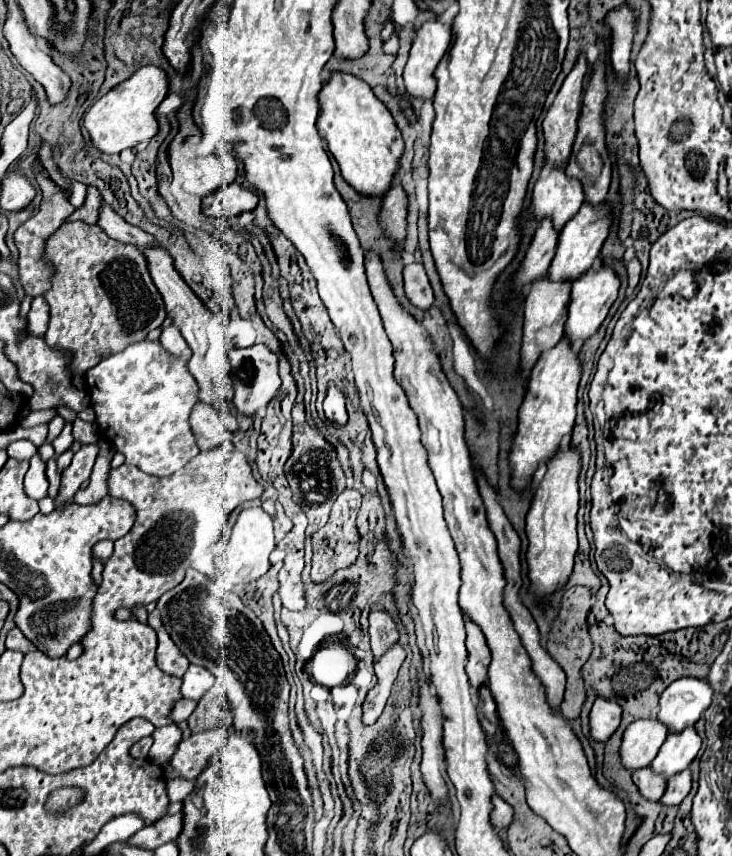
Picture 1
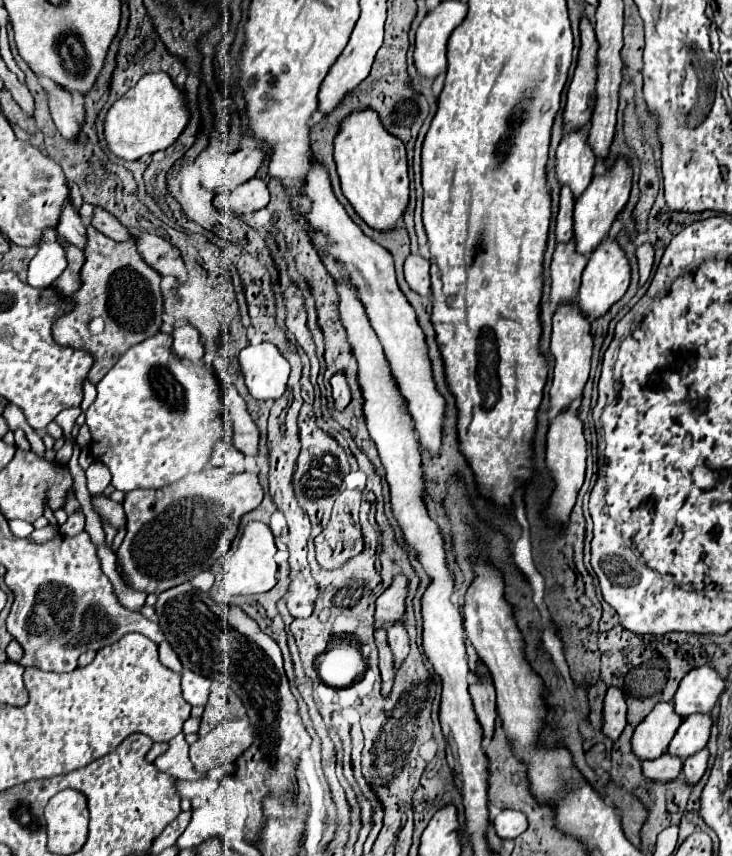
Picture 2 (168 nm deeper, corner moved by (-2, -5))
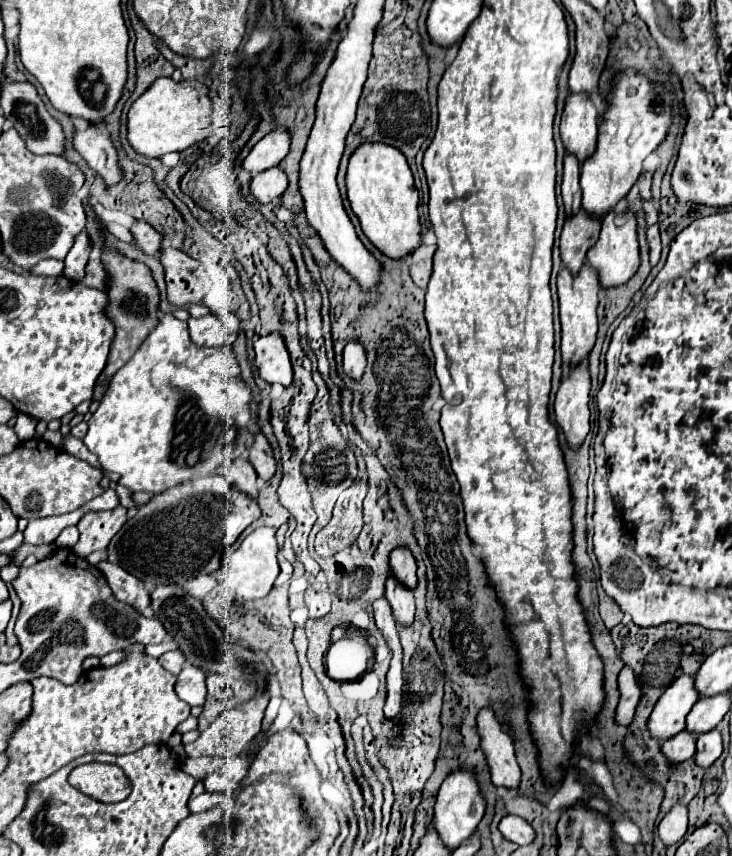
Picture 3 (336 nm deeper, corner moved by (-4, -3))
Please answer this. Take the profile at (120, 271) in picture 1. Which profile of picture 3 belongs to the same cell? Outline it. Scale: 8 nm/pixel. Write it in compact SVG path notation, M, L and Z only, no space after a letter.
M109 246L101 248L101 260L103 260L105 272L107 272L105 294L109 298L109 302L105 306L105 316L115 324L115 338L111 342L111 350L109 350L109 358L103 368L103 374L95 382L95 392L93 392L95 400L101 400L113 374L133 356L137 346L141 346L141 342L149 336L149 330L153 330L153 326L157 326L157 322L159 322L159 316L157 316L159 290L151 276L151 270L145 264L131 260L125 254L121 254L117 248L109 248Z

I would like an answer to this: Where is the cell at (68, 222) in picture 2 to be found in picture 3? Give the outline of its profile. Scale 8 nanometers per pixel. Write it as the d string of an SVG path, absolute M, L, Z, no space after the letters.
M83 230L83 234L77 234L73 248L65 256L65 270L63 270L63 274L67 278L79 282L79 278L83 278L83 274L85 274L85 264L89 260L91 250L93 250L91 238L89 238L87 230Z

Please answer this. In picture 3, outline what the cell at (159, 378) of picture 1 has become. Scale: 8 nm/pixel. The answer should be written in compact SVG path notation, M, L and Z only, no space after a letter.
M163 314L155 330L145 338L131 360L111 378L99 408L89 418L89 430L83 444L99 458L101 468L123 476L123 486L133 492L163 492L197 474L211 474L219 464L235 458L235 424L237 456L245 450L249 422L251 390L239 376L235 356L225 348L197 348L189 342L187 322Z

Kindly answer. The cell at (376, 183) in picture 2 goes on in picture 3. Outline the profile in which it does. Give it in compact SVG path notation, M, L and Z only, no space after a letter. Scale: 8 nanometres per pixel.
M363 142L353 150L347 166L347 198L357 214L365 236L389 258L411 254L421 244L421 224L417 214L419 192L411 168L401 150L381 142Z

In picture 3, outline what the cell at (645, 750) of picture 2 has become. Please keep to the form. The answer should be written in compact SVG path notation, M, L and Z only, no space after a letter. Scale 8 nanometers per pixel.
M683 674L661 694L647 722L647 730L653 738L665 742L685 728L685 718L697 702L693 680L693 676Z

